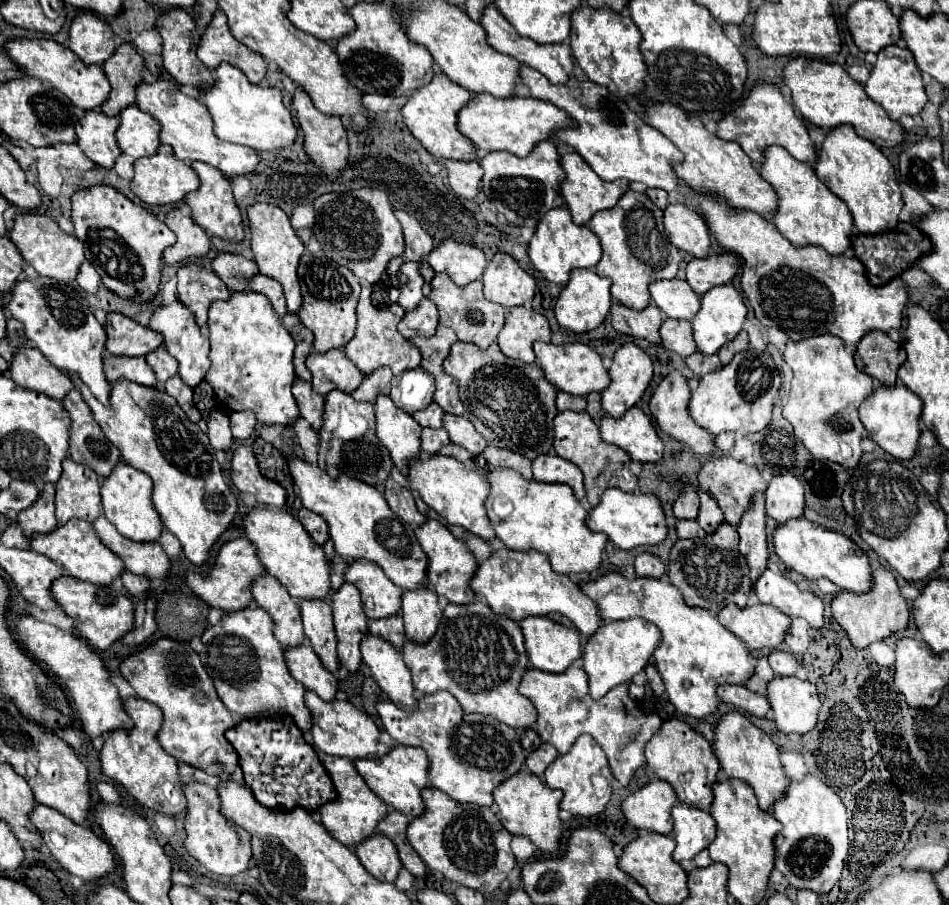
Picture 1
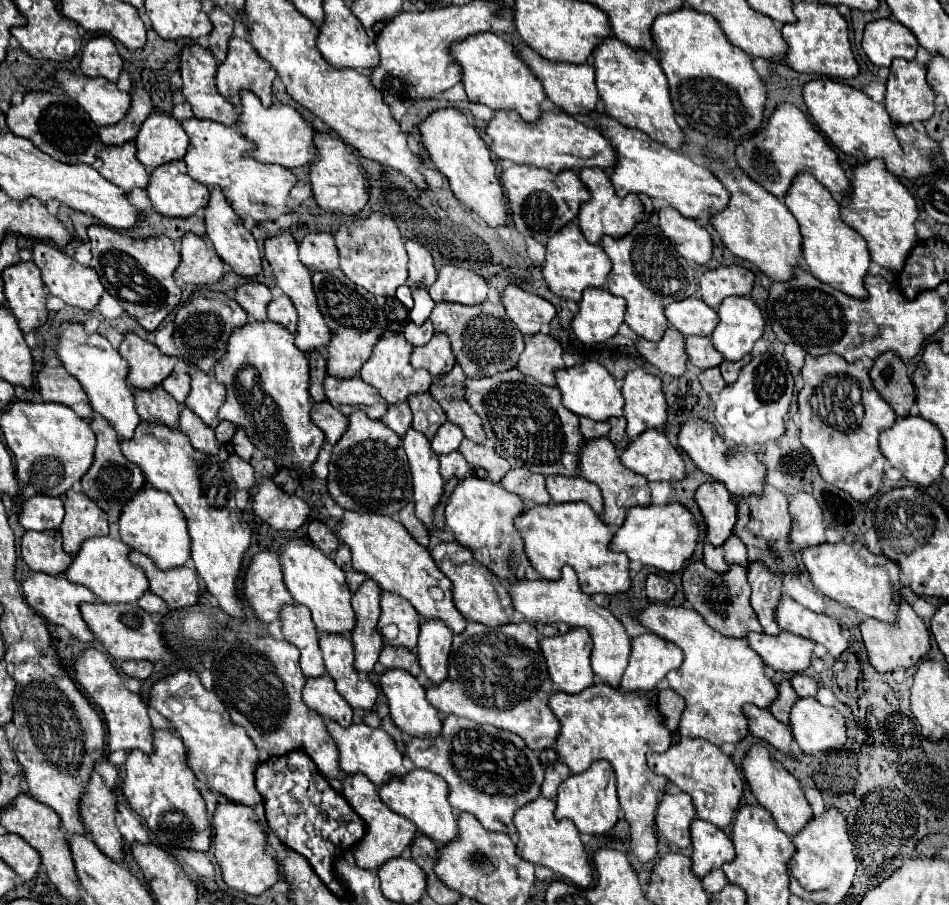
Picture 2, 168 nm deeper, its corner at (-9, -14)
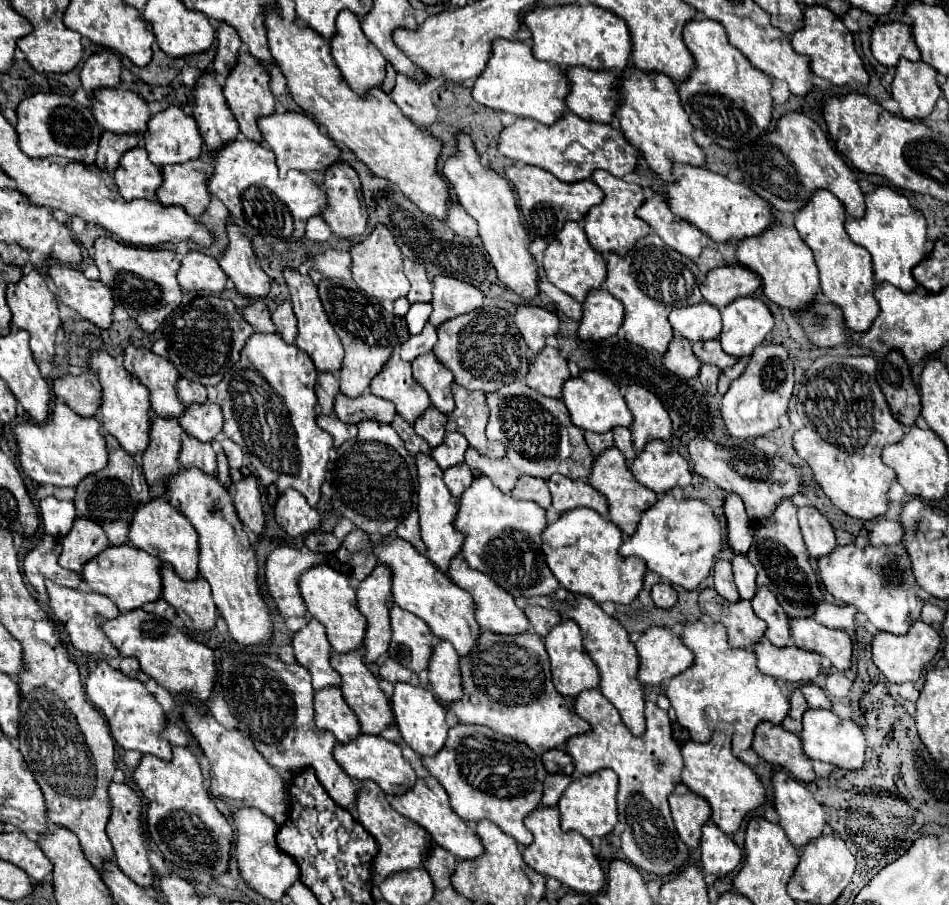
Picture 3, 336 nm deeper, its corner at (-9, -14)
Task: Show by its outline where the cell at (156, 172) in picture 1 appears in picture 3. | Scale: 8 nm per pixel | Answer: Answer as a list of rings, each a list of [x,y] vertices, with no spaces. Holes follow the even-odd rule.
[[[201,160],[171,164],[161,168],[163,184],[157,188],[157,200],[163,206],[181,206],[189,216],[199,218],[209,206],[207,176],[211,166]]]

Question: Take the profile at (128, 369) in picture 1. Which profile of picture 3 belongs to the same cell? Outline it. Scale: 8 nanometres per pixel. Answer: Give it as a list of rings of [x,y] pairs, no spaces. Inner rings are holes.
[[[151,414],[149,446],[143,452],[143,474],[151,486],[151,494],[165,494],[165,478],[179,470],[179,450],[181,450],[183,428],[175,418],[163,418]]]

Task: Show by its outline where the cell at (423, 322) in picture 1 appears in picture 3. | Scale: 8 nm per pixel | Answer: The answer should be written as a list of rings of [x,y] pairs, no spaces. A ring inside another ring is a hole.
[[[433,352],[421,354],[413,360],[413,376],[415,380],[429,392],[431,404],[439,408],[443,414],[453,410],[453,396],[451,396],[451,382],[453,374]]]

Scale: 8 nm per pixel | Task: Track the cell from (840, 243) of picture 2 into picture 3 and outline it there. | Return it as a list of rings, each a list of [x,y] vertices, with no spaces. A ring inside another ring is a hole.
[[[815,190],[811,200],[795,212],[795,228],[799,230],[801,238],[807,246],[811,246],[815,254],[815,264],[819,268],[819,280],[821,280],[821,292],[835,304],[843,308],[845,320],[851,330],[867,330],[875,316],[879,314],[877,300],[873,298],[873,266],[871,256],[867,250],[863,250],[859,244],[855,244],[845,228],[843,222],[847,220],[847,212],[843,204],[839,204],[839,198],[835,198],[831,192]]]

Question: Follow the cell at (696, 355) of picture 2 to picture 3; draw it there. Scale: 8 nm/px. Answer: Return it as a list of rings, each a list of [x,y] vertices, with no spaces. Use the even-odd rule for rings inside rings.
[[[707,340],[707,342],[695,342],[693,352],[699,358],[701,364],[713,364],[717,368],[727,368],[737,362],[735,356],[729,356],[727,352],[721,350],[721,344],[717,340]]]

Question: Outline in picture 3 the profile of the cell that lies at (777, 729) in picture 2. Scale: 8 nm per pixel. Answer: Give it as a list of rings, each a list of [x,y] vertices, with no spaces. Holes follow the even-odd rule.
[[[759,722],[759,726],[755,728],[753,750],[763,760],[789,770],[801,782],[815,780],[815,772],[801,748],[799,736],[793,732],[787,732],[779,724]]]

